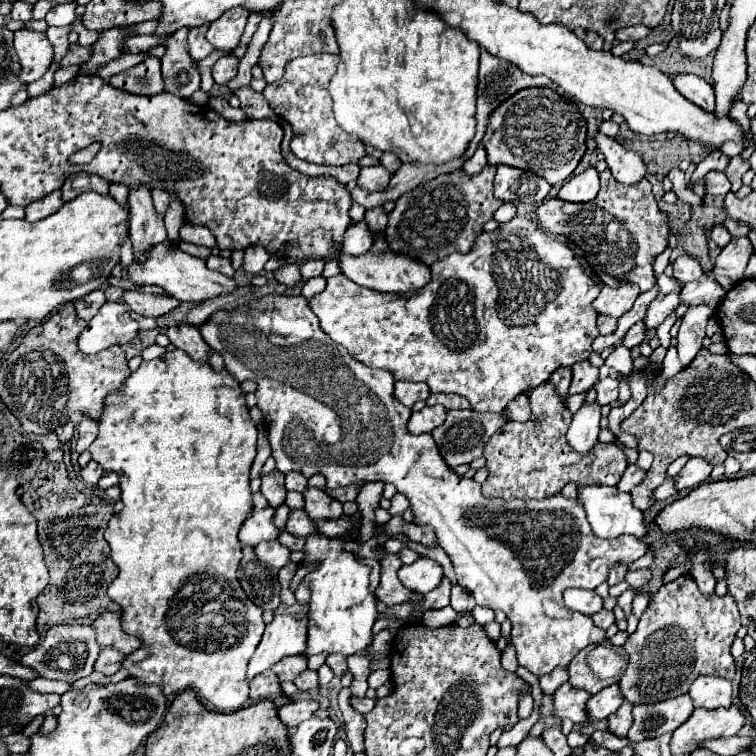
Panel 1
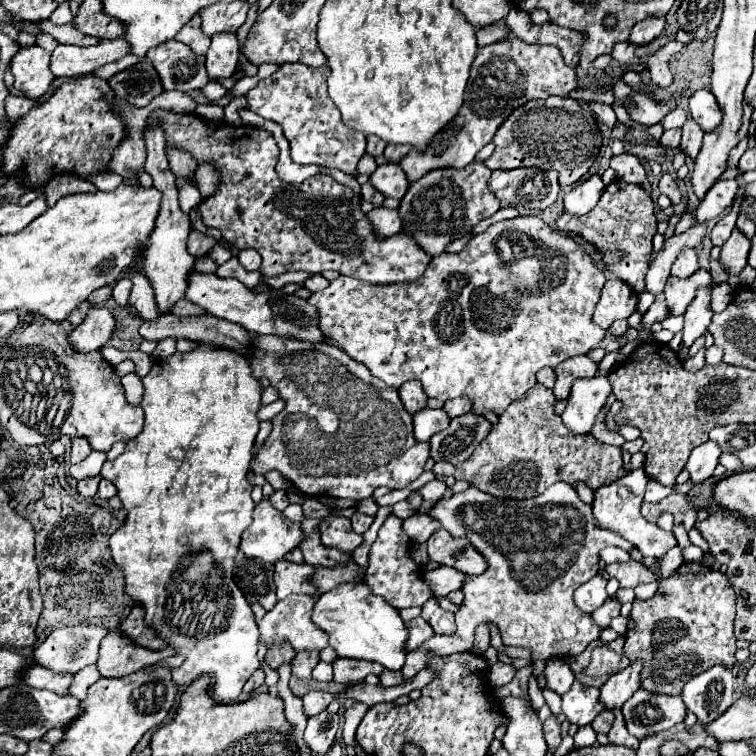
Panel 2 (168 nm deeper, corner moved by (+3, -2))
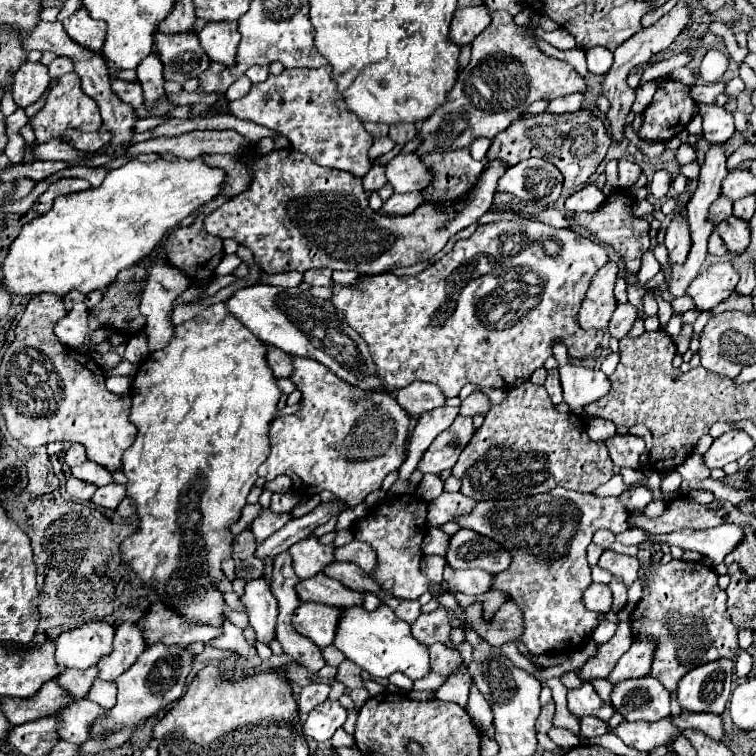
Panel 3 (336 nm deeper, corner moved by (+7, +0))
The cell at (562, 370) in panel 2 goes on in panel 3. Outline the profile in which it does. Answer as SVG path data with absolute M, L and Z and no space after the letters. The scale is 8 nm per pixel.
M549 370L549 372L547 372L547 380L545 380L543 386L545 386L551 402L553 402L553 404L559 404L559 402L561 402L561 384L559 384L557 370Z

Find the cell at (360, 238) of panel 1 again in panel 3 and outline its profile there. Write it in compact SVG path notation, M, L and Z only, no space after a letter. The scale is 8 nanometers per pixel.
M409 192L409 194L393 194L381 208L383 214L391 216L407 216L421 204L421 194L419 192Z

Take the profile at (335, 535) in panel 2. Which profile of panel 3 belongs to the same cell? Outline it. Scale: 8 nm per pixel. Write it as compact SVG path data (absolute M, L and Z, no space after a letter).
M353 540L351 544L345 544L345 546L335 546L335 560L353 562L359 568L363 568L365 572L373 570L373 566L377 562L373 548L369 548L369 544L359 542L359 540Z

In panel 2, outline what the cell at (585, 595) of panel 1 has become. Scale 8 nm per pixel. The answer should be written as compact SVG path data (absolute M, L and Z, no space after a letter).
M601 576L591 578L589 582L581 584L579 590L575 592L575 604L577 604L583 612L591 614L591 612L593 612L595 608L599 608L601 602L607 598L605 586L607 586L607 582L605 582Z

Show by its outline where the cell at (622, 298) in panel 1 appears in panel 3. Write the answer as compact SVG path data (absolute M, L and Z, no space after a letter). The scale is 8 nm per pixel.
M607 262L593 278L591 288L579 310L579 326L589 328L607 328L611 314L617 308L617 300L613 296L613 288L617 282L617 262Z

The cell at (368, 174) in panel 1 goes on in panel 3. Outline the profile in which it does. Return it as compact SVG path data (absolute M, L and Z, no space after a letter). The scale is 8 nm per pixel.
M413 152L395 156L385 166L385 176L387 176L387 182L393 186L393 192L399 192L399 194L425 188L431 180L431 174L421 164L419 156Z

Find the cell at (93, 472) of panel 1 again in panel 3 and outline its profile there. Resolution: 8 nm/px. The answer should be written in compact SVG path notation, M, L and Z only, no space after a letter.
M67 478L67 494L73 498L73 500L79 500L79 502L89 502L91 496L95 494L97 486L93 484L87 484L83 480L77 480L77 478Z

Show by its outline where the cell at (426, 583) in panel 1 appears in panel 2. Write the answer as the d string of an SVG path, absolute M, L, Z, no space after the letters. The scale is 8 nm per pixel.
M439 566L437 570L431 570L431 572L425 572L423 574L425 582L431 584L431 590L433 594L437 596L447 596L455 590L461 590L465 586L465 580L467 580L467 574L451 568L451 566Z

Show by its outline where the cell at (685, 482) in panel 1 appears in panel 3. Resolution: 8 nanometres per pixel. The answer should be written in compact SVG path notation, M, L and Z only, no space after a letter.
M725 432L723 436L715 438L711 448L703 454L703 464L707 468L723 468L725 464L739 460L743 454L747 454L753 448L753 440L747 432Z

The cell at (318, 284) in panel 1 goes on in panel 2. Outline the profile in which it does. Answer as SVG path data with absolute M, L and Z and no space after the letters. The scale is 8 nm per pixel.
M313 274L305 280L305 288L311 290L311 292L317 292L317 290L323 290L325 286L329 284L329 280L325 280L321 274Z

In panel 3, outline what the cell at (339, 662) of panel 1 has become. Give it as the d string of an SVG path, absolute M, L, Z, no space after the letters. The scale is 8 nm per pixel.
M343 660L337 666L337 682L343 682L347 688L359 688L361 684L361 668L357 668L357 664L353 664L351 660Z

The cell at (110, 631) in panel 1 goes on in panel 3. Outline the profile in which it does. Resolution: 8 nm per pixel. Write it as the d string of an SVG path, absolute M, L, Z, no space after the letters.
M155 602L137 622L137 628L143 632L147 644L191 644L191 642L209 642L211 638L221 636L221 628L211 628L203 624L185 624L177 614L173 614L165 604Z

